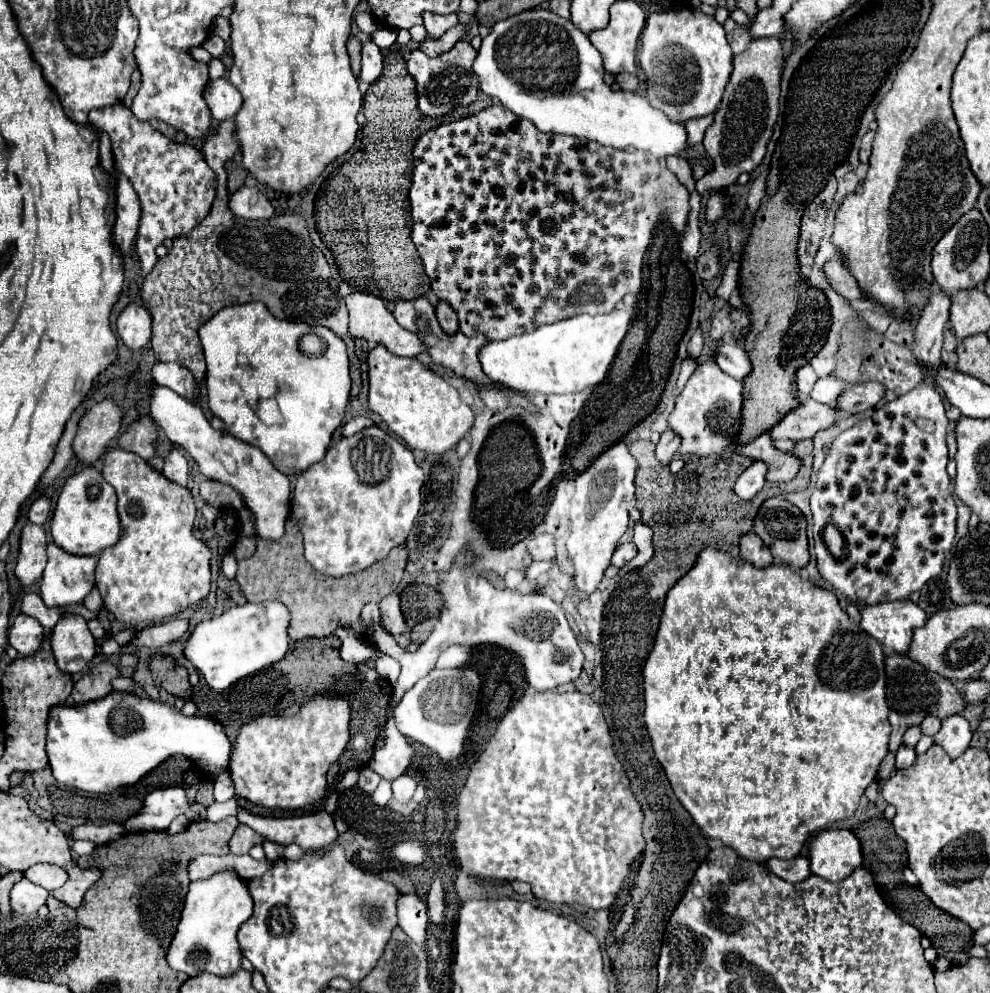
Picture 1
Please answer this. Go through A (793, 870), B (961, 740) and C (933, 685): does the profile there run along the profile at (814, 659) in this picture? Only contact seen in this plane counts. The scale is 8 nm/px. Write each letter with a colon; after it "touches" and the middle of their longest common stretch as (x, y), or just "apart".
A: touches (781, 858)
B: apart
C: touches (887, 703)

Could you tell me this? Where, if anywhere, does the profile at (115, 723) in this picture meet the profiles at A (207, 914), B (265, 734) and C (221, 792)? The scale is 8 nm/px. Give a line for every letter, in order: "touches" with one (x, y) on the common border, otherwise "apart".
A: apart
B: touches (230, 757)
C: touches (217, 777)

